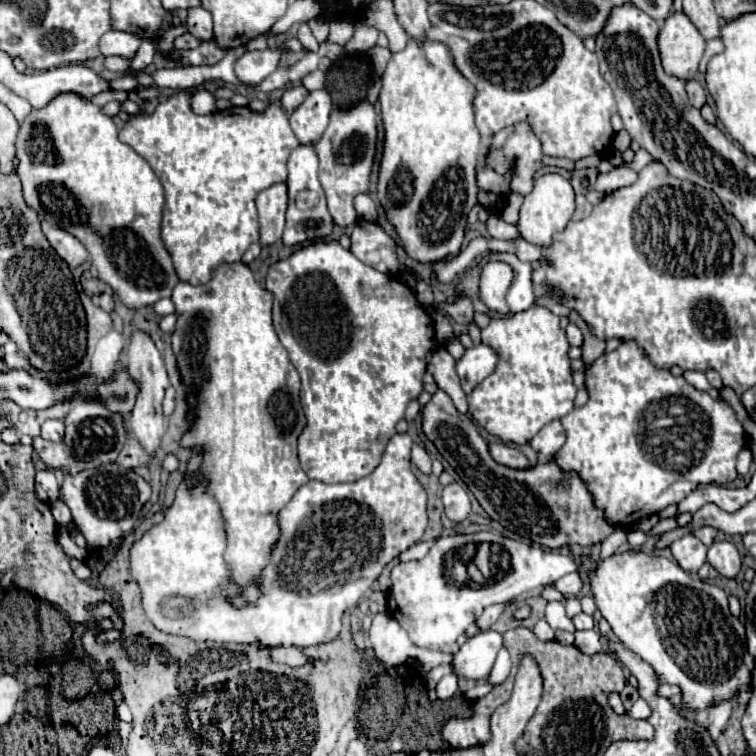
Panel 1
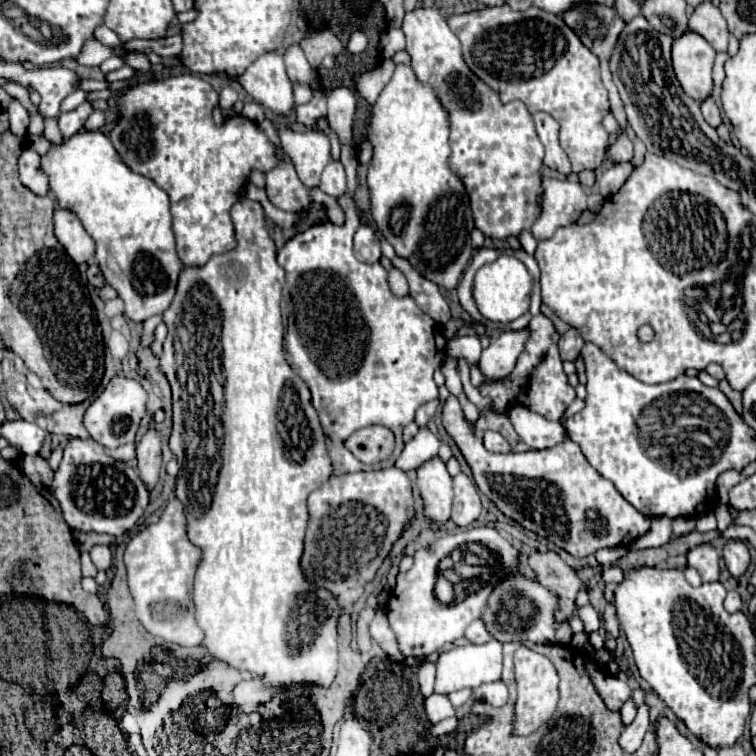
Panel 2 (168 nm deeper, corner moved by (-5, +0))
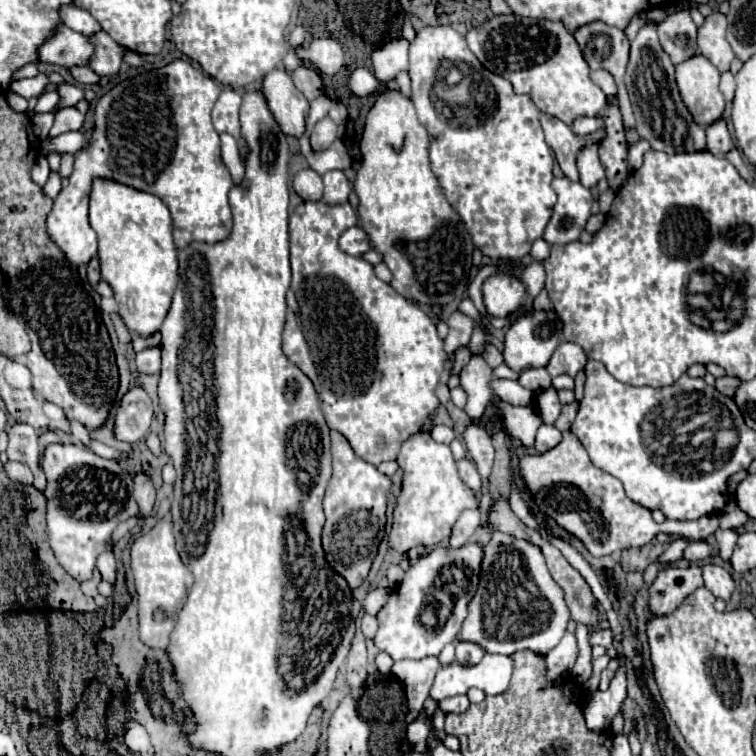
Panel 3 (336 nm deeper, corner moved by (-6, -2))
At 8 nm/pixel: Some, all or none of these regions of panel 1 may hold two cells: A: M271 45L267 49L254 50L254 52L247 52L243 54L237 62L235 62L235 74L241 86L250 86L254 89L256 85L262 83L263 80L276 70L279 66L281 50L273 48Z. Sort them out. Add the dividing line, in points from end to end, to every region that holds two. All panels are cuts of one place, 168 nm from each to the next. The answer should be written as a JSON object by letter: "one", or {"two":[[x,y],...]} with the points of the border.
{"A":"one"}

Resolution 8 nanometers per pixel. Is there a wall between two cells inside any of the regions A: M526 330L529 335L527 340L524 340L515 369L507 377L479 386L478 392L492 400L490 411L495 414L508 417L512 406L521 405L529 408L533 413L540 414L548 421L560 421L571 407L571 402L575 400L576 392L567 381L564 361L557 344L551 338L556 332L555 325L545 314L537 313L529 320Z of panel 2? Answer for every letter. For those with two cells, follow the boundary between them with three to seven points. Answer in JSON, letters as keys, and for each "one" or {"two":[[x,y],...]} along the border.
{"A":"one"}

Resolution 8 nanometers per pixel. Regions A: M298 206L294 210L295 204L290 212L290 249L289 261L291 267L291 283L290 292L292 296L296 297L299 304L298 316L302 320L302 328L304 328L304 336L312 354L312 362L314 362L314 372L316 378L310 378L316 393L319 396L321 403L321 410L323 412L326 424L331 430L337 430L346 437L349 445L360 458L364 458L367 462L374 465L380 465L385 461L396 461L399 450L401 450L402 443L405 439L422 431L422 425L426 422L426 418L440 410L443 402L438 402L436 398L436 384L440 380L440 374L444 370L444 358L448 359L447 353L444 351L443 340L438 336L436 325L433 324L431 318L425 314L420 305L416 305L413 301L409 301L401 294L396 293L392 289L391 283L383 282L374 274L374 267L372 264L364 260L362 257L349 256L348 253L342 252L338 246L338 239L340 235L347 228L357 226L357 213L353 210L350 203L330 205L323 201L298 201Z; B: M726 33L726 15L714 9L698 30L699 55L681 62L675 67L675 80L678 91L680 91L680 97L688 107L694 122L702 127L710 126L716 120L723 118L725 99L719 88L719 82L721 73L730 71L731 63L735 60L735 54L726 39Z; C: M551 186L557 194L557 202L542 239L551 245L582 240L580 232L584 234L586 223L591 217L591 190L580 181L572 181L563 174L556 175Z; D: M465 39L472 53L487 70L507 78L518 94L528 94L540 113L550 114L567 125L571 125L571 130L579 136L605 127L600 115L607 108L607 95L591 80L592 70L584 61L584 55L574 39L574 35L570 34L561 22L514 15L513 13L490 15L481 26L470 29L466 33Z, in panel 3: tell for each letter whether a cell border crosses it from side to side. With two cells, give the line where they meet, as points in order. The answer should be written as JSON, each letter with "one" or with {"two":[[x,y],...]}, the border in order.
{"A":"one","B":{"two":[[699,55],[703,55],[720,73]]},"C":"one","D":{"two":[[599,116],[579,115],[571,124]]}}

